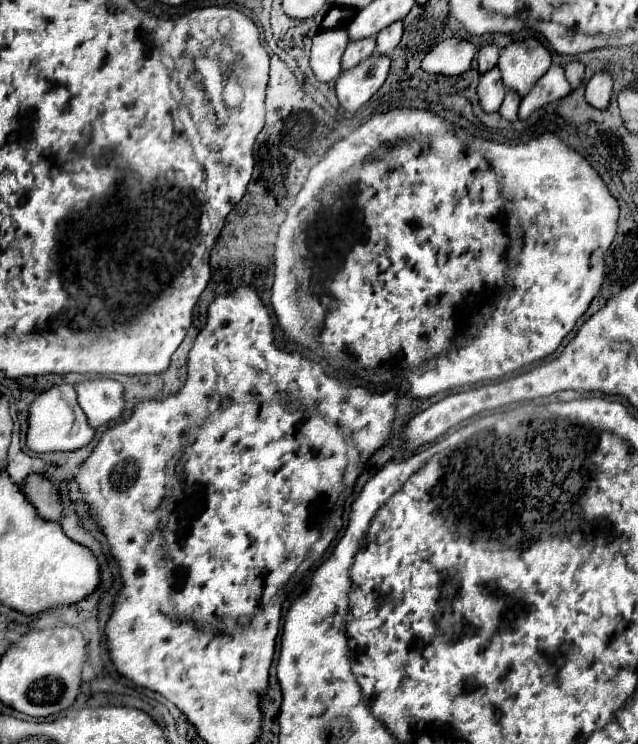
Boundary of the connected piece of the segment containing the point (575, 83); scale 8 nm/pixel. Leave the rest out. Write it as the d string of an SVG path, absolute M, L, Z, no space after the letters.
M571 62L569 66L565 66L565 76L567 76L571 88L577 90L581 86L581 82L583 82L583 76L585 76L583 64L581 62Z

